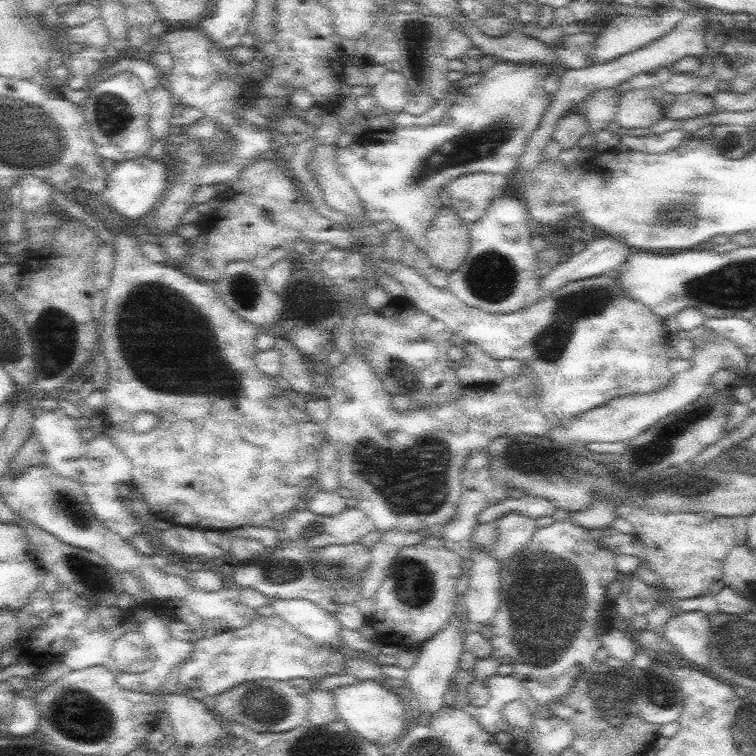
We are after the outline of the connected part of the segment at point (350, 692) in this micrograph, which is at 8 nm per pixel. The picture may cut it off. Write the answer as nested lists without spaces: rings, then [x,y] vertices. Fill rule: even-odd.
[[[361,680],[358,684],[352,686],[342,686],[331,691],[335,703],[335,710],[348,729],[354,730],[356,734],[360,734],[364,740],[380,744],[380,746],[388,746],[394,740],[400,738],[407,730],[404,730],[404,717],[406,710],[401,704],[401,698],[398,692],[389,684],[374,680]]]

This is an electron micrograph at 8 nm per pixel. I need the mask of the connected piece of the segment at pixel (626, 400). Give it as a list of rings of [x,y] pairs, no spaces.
[[[706,329],[700,337],[694,340],[694,356],[692,365],[683,373],[672,377],[666,387],[648,394],[628,395],[612,399],[603,407],[596,407],[587,413],[581,413],[570,426],[558,425],[550,431],[550,439],[554,439],[562,447],[574,445],[586,445],[589,442],[618,442],[628,443],[630,440],[654,426],[665,416],[688,406],[706,393],[706,387],[710,384],[712,376],[718,370],[732,368],[735,372],[749,370],[753,367],[753,361],[744,354],[735,342],[724,338],[721,334]]]

